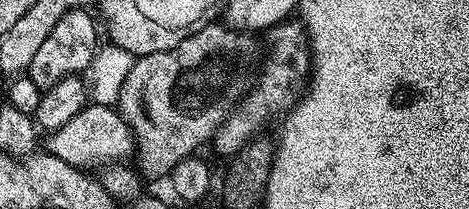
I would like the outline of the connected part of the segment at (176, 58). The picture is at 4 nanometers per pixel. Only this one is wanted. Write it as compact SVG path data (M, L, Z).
M222 22L210 23L186 35L180 43L173 45L173 49L138 56L121 86L117 107L124 121L131 127L134 142L137 144L137 155L139 151L137 167L144 176L170 176L171 170L181 160L192 158L202 143L210 144L217 129L221 129L221 125L231 116L236 105L257 82L261 71L259 43L255 40L258 38Z

